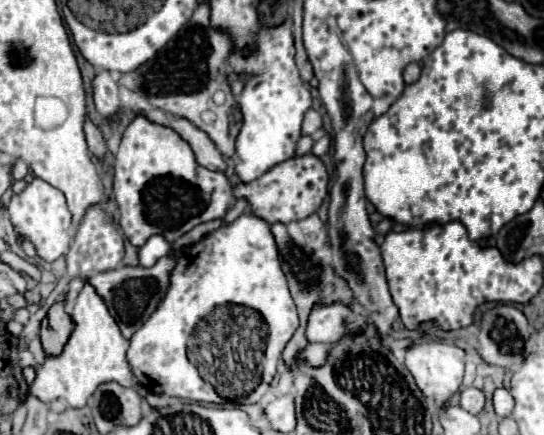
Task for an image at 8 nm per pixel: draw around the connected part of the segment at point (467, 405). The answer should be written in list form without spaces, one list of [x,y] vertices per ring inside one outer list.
[[[465,388],[461,392],[461,408],[469,414],[481,414],[485,408],[485,390],[479,388]]]

